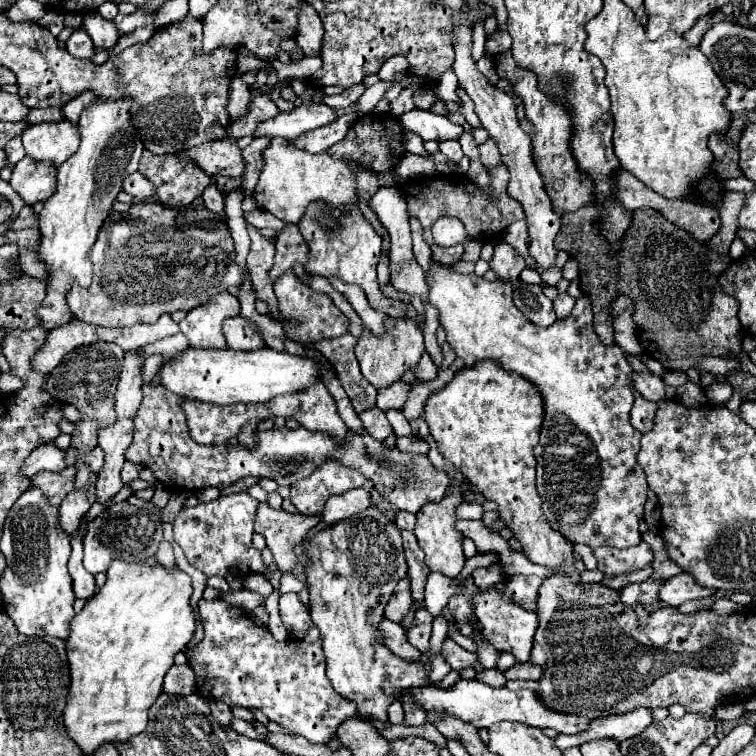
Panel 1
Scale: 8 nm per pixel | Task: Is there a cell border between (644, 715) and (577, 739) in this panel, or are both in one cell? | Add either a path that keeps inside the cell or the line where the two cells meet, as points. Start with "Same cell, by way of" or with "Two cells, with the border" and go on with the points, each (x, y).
Same cell, by way of (611, 727)

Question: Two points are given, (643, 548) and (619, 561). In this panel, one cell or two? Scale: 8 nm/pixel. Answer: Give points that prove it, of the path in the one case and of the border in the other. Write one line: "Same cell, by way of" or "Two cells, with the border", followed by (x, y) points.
Same cell, by way of (630, 558), (626, 567)

